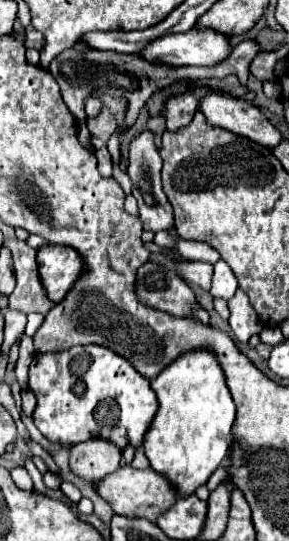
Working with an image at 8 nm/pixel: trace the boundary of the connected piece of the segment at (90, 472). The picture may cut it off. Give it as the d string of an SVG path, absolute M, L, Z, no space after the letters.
M88 439L70 447L70 471L88 483L100 481L120 467L122 449L112 441Z

